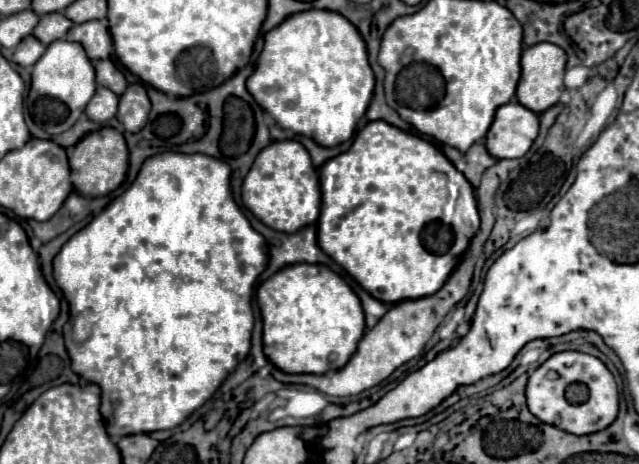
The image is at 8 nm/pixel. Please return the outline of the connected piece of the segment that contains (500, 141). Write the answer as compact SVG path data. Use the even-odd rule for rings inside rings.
M512 101L496 111L494 123L486 133L486 149L494 159L514 159L526 155L536 137L538 115Z

